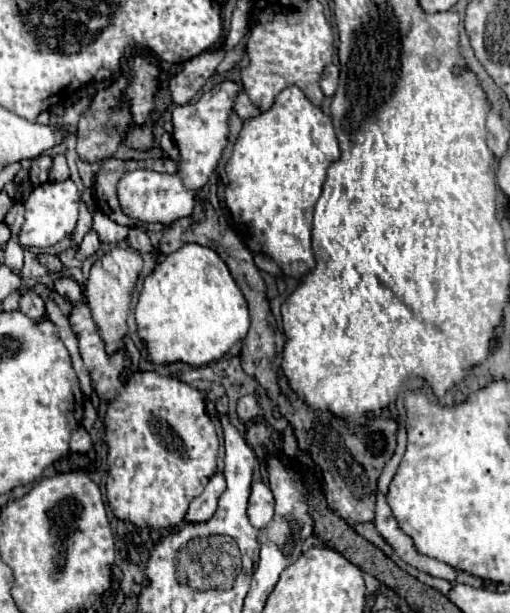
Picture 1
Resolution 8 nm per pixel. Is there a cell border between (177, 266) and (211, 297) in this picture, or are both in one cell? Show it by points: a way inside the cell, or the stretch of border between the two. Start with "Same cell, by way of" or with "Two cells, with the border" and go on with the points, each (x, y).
Same cell, by way of (198, 282)

